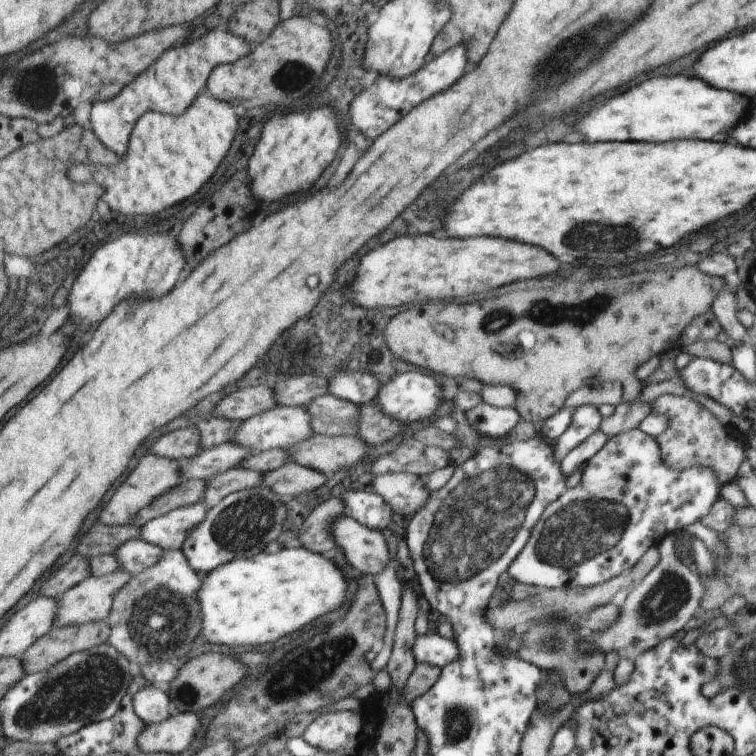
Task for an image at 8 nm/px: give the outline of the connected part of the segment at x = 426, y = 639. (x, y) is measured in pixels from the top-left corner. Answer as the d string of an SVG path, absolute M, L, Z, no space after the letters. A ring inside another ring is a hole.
M426 633L416 637L413 642L413 653L417 663L443 667L459 657L459 646L454 639L446 639L440 635L428 635Z

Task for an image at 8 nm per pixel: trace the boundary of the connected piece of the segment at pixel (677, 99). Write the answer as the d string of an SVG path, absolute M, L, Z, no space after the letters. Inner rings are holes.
M662 76L650 78L640 86L606 100L602 106L592 108L592 112L576 124L576 130L586 134L588 142L666 142L684 138L728 142L728 134L746 114L748 102L746 96L712 88L708 82L700 82L700 78Z

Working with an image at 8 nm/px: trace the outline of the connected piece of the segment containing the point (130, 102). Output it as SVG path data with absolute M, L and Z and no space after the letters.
M208 31L193 42L168 49L146 72L139 74L118 96L107 101L98 101L88 115L92 132L121 158L127 153L129 138L136 121L148 111L163 115L184 114L206 86L215 66L236 62L252 51L252 46L243 38L230 32Z

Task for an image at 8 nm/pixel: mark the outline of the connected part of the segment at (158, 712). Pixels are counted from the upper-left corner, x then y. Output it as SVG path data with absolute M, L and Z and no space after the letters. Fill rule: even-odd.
M136 687L132 700L136 714L143 719L146 725L164 722L172 716L171 698L164 687Z

